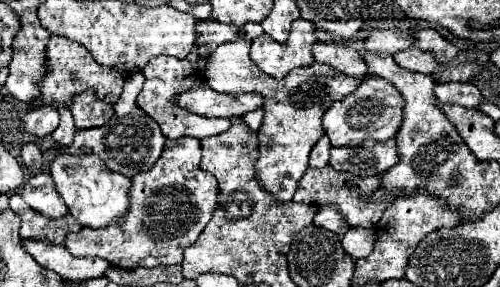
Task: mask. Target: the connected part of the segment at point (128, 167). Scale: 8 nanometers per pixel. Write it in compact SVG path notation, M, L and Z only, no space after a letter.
M142 71L130 75L124 83L124 91L122 91L118 103L114 105L114 115L110 117L110 121L96 129L76 131L74 141L66 147L66 153L70 153L70 155L94 153L108 165L108 169L128 175L128 177L134 177L142 169L148 169L160 157L166 137L162 135L158 123L152 117L148 117L136 103L136 97L142 91L144 81L146 81L146 77Z

